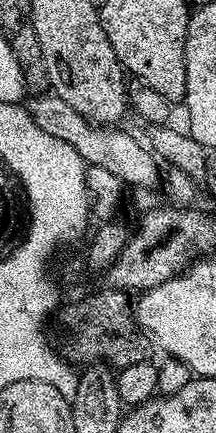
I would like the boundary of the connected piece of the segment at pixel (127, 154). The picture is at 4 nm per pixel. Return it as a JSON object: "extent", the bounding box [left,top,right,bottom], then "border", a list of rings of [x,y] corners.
{"extent":[28,94,159,188],"border":[[[41,94],[34,100],[37,101],[34,104],[30,103],[28,110],[29,117],[35,122],[35,126],[39,126],[39,130],[47,130],[47,134],[51,134],[51,138],[59,138],[63,142],[67,142],[67,146],[75,146],[75,150],[79,150],[79,154],[84,158],[86,165],[103,166],[103,170],[115,174],[115,178],[119,178],[122,185],[128,187],[129,184],[133,188],[153,188],[156,186],[159,160],[144,143],[141,145],[131,133],[124,132],[121,126],[102,126],[100,123],[83,118],[83,114],[79,114],[79,110],[67,106],[67,102],[63,102],[63,98],[58,96]]]}

